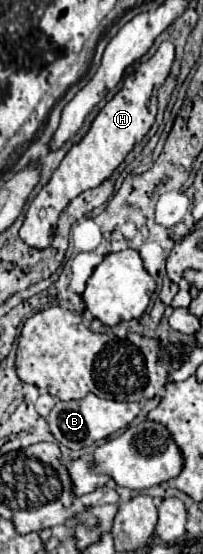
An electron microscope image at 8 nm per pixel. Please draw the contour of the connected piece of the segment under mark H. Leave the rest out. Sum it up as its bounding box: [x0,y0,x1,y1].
[20,41,174,249]

